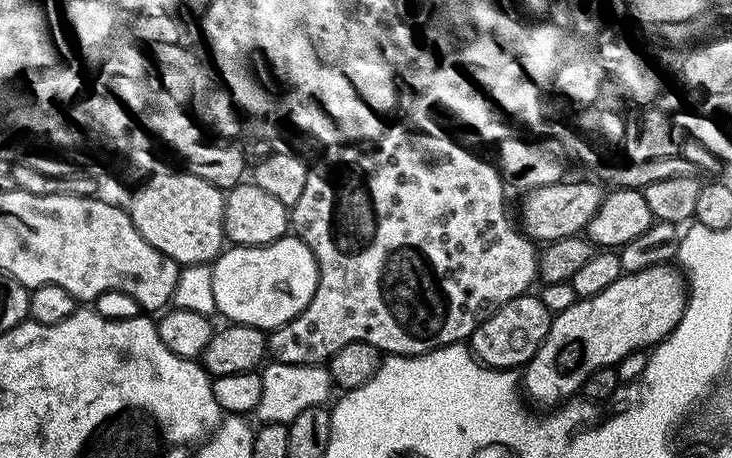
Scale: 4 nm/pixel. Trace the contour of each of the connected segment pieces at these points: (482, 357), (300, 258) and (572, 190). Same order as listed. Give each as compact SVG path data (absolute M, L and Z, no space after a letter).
M525 294L506 302L494 314L487 316L482 323L473 330L470 337L470 347L476 359L488 368L519 369L527 366L534 358L538 346L550 334L552 312L542 306L539 295Z
M295 234L257 248L229 247L216 257L211 269L216 312L233 324L265 330L281 328L302 314L314 298L320 277L314 254Z
M592 178L570 180L523 193L524 201L520 204L518 224L523 235L527 236L529 240L547 242L567 236L578 236L587 229L590 218L594 218L594 214L598 212L598 206L602 206L606 195L605 189Z

